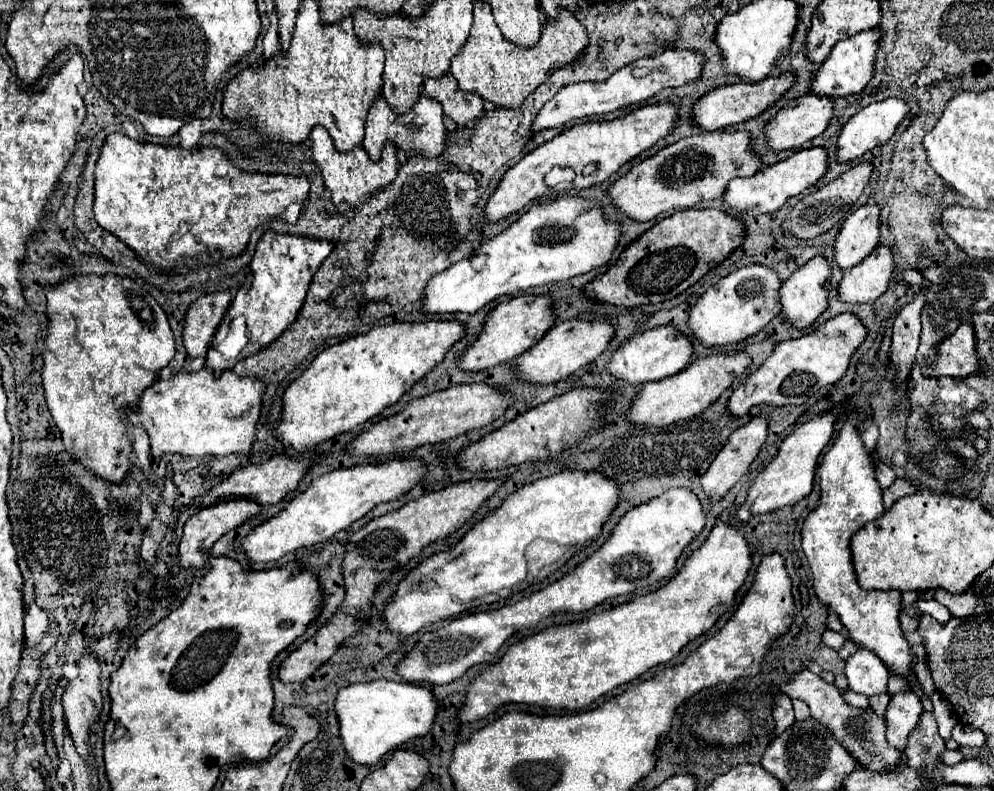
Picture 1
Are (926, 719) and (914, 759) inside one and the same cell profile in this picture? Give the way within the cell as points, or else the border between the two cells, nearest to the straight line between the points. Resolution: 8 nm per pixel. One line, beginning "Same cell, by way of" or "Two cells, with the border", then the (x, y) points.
Same cell, by way of (917, 739)

